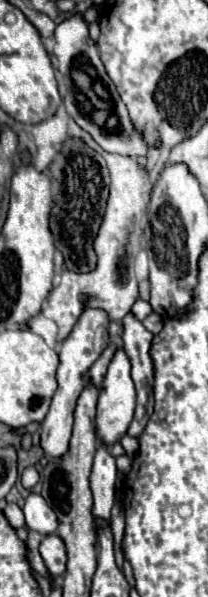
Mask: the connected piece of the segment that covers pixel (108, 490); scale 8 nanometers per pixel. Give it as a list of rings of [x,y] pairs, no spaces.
[[[100,446],[94,456],[92,476],[90,476],[90,488],[94,496],[92,506],[92,518],[94,518],[94,530],[98,530],[96,522],[106,520],[110,522],[110,512],[114,506],[114,482],[116,482],[116,460],[110,456],[110,450],[106,446]]]

